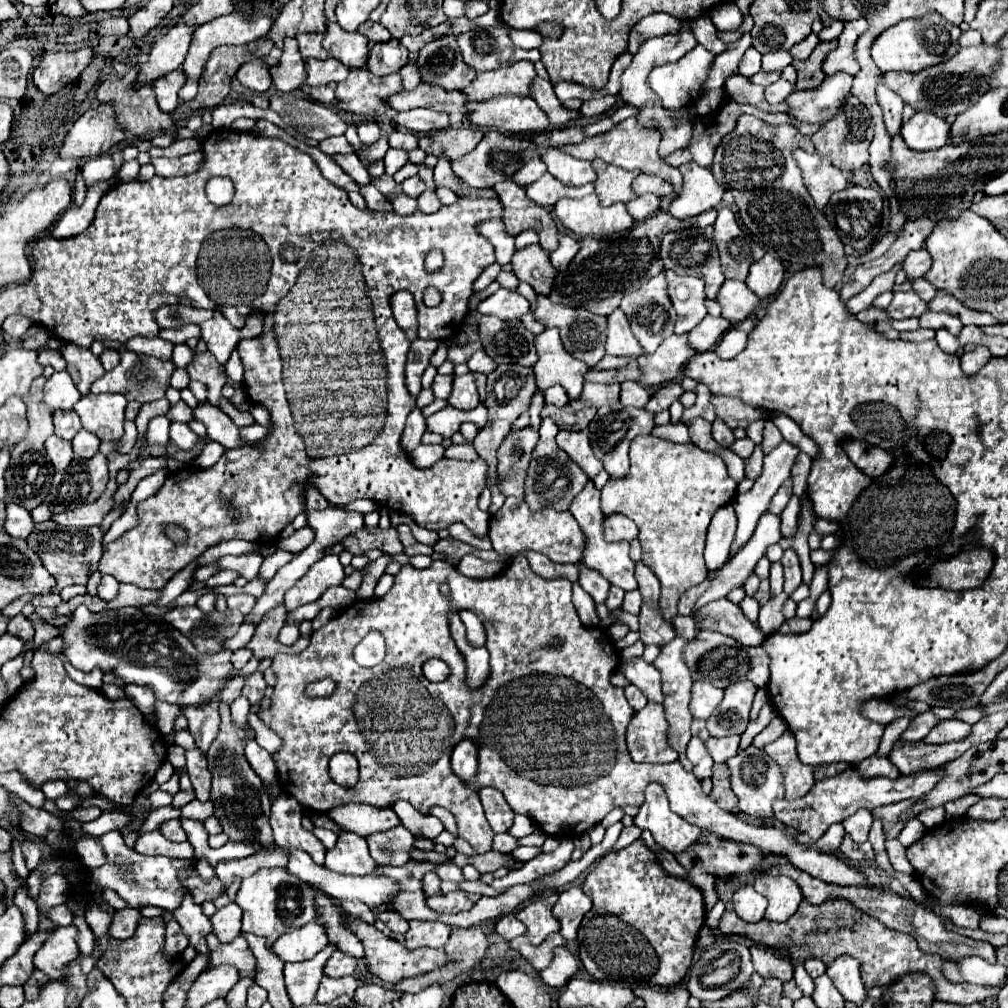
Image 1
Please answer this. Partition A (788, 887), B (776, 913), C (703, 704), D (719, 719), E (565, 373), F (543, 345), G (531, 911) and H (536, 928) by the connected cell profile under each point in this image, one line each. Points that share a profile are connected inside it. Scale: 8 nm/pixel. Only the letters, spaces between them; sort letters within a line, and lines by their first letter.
A B
C
D
E F
G H

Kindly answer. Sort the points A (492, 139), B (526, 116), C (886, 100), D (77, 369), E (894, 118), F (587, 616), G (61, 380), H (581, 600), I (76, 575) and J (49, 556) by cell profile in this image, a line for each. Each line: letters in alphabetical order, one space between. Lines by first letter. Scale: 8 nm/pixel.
A
B
C E
D
F H
G
I J

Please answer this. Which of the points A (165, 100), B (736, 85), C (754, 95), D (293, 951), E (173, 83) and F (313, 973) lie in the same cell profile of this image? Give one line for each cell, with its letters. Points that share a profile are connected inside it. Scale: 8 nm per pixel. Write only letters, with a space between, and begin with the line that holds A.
A E
B C
D
F

